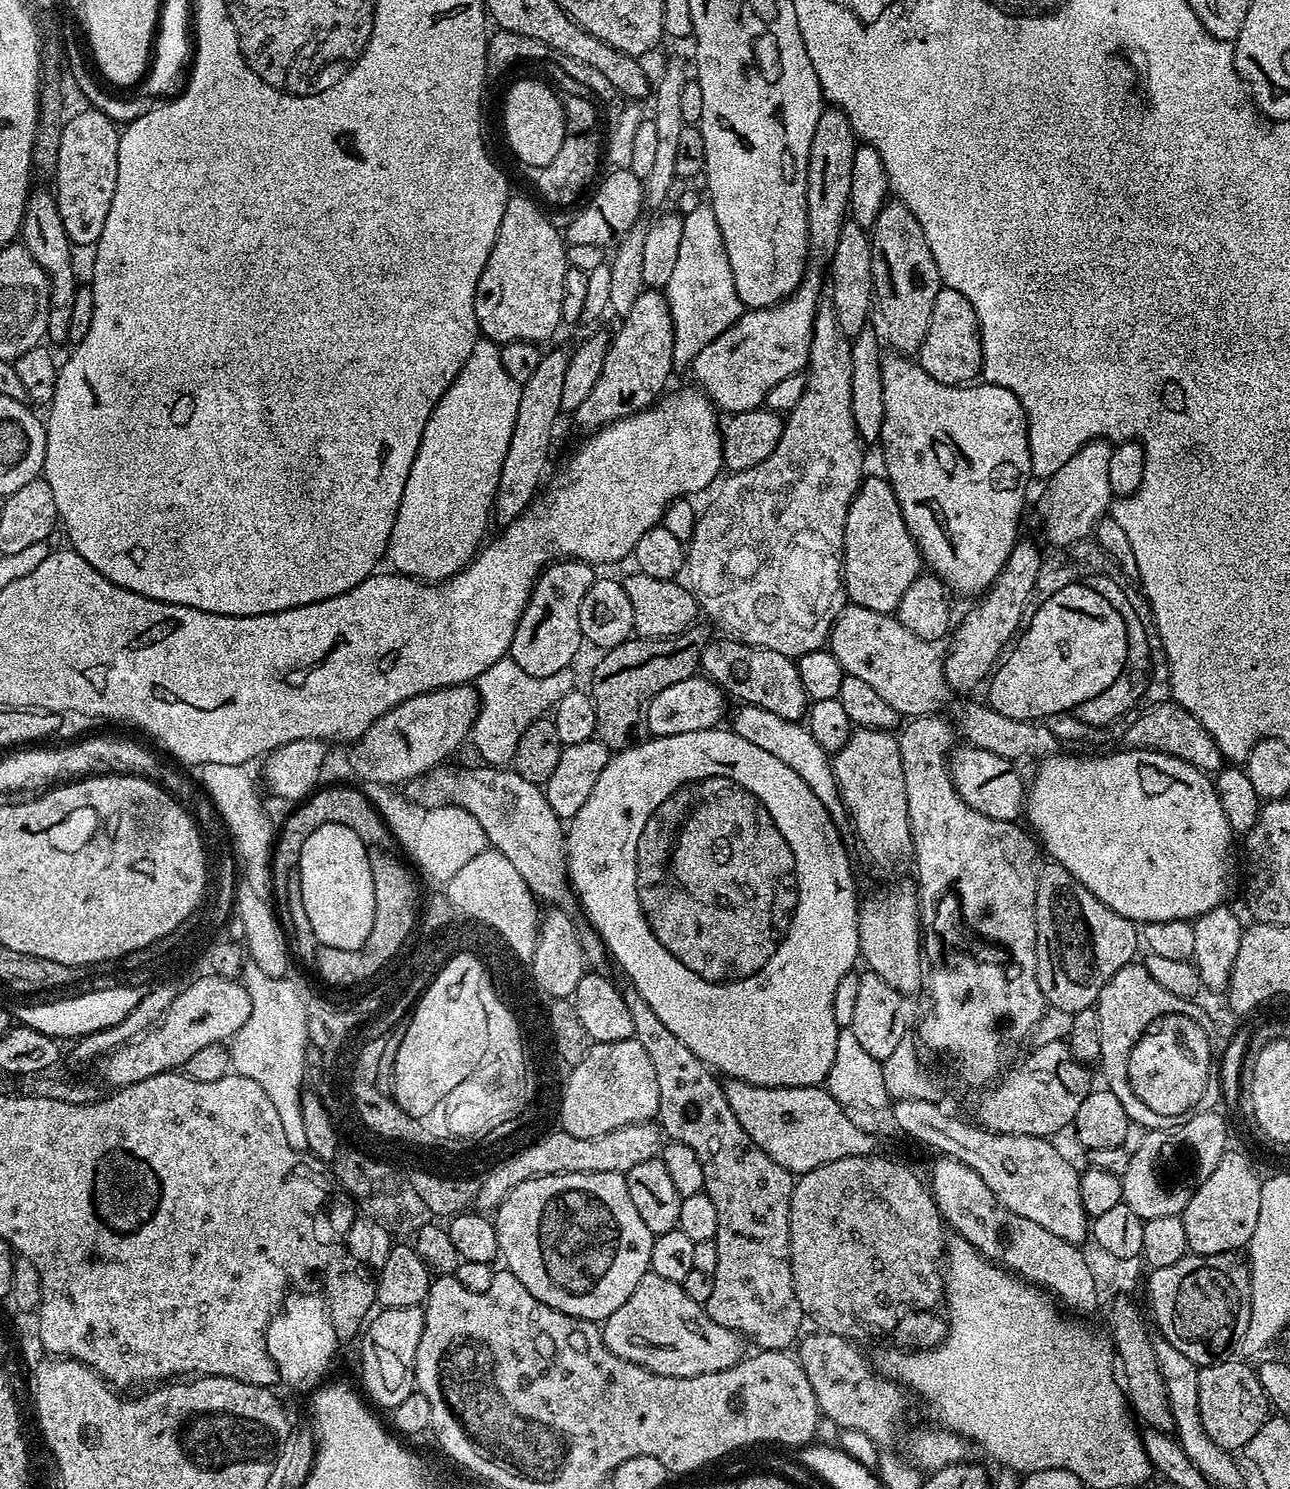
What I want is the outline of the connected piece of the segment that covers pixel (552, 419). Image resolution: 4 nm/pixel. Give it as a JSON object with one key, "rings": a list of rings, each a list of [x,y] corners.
{"rings":[[[556,348],[553,352],[545,351],[538,362],[538,370],[534,375],[520,386],[518,398],[518,418],[514,418],[514,434],[510,434],[510,446],[506,450],[506,458],[502,460],[502,474],[498,478],[498,490],[494,505],[494,516],[501,525],[514,522],[528,509],[532,501],[541,491],[540,479],[548,468],[548,459],[552,456],[552,435],[556,432],[556,415],[562,412],[562,382],[566,382],[566,366],[568,365],[569,353]]]}

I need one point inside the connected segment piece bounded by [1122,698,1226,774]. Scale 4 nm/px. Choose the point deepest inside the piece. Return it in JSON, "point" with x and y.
{"point":[1167,727]}

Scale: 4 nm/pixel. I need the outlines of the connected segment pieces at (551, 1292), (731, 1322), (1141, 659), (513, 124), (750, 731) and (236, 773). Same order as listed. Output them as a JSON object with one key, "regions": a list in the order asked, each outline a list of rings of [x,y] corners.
{"regions":[[[[560,1172],[556,1176],[530,1178],[510,1190],[500,1207],[495,1209],[494,1223],[503,1267],[512,1272],[538,1302],[546,1302],[546,1306],[567,1316],[577,1316],[579,1320],[607,1320],[630,1294],[634,1294],[638,1282],[642,1282],[650,1270],[654,1237],[646,1222],[642,1222],[630,1198],[630,1190],[626,1190],[623,1175],[618,1172]]],[[[631,986],[625,987],[623,994],[630,1019],[634,1021],[634,1038],[650,1054],[654,1078],[658,1078],[659,1127],[669,1141],[682,1142],[698,1154],[698,1162],[702,1162],[703,1192],[714,1202],[718,1214],[715,1238],[718,1266],[712,1275],[714,1290],[710,1290],[710,1298],[703,1306],[718,1326],[737,1332],[745,1341],[753,1340],[757,1349],[770,1352],[791,1349],[801,1335],[800,1323],[806,1320],[794,1294],[790,1262],[793,1173],[778,1166],[742,1130],[742,1122],[734,1118],[723,1083],[715,1080],[713,1069],[699,1060],[686,1042],[674,1038],[669,1028],[662,1026],[646,998]]],[[[1104,573],[1102,575],[1089,576],[1086,583],[1089,588],[1110,602],[1114,610],[1117,610],[1121,615],[1123,624],[1126,626],[1126,662],[1123,664],[1122,672],[1119,674],[1115,682],[1111,684],[1100,695],[1095,695],[1094,698],[1087,699],[1086,702],[1079,705],[1074,710],[1074,714],[1080,720],[1086,722],[1092,727],[1104,727],[1112,724],[1116,720],[1123,719],[1124,715],[1133,711],[1136,704],[1144,697],[1146,689],[1151,683],[1152,670],[1152,652],[1149,650],[1149,629],[1146,626],[1134,606],[1131,598],[1126,594],[1125,590],[1112,578],[1110,574]]],[[[516,80],[508,88],[504,96],[504,136],[508,139],[508,148],[528,167],[535,170],[546,166],[562,150],[562,142],[566,133],[564,130],[564,115],[560,105],[560,96],[548,84],[540,80]]],[[[740,704],[737,709],[732,716],[732,724],[730,723],[731,731],[754,742],[754,746],[758,746],[761,750],[774,754],[778,762],[786,762],[786,766],[790,766],[790,770],[794,770],[794,774],[798,774],[798,778],[802,778],[802,782],[806,782],[806,786],[814,790],[818,802],[826,806],[833,820],[843,821],[846,809],[844,801],[840,799],[840,787],[836,785],[836,776],[832,773],[832,760],[829,753],[824,752],[822,746],[818,746],[818,742],[814,742],[810,730],[803,723],[778,718],[778,714],[773,714],[770,710],[762,710],[762,706]]],[[[202,763],[191,767],[201,786],[212,800],[230,838],[237,863],[263,863],[271,859],[275,829],[266,816],[254,782],[245,765],[232,763]]]]}

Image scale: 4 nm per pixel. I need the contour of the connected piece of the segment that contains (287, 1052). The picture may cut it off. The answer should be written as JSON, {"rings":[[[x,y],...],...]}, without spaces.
{"rings":[[[256,967],[247,969],[247,977],[242,983],[245,988],[252,989],[255,999],[252,1001],[250,1018],[246,1018],[246,1026],[242,1026],[231,1037],[231,1071],[237,1076],[258,1082],[258,1086],[266,1090],[270,1102],[274,1102],[274,1110],[278,1110],[286,1142],[290,1142],[296,1152],[303,1152],[307,1149],[305,1123],[302,1122],[302,1095],[306,1091],[304,1051],[310,1046],[310,1010],[304,1006],[305,997],[299,996],[287,983],[265,979]]]}

